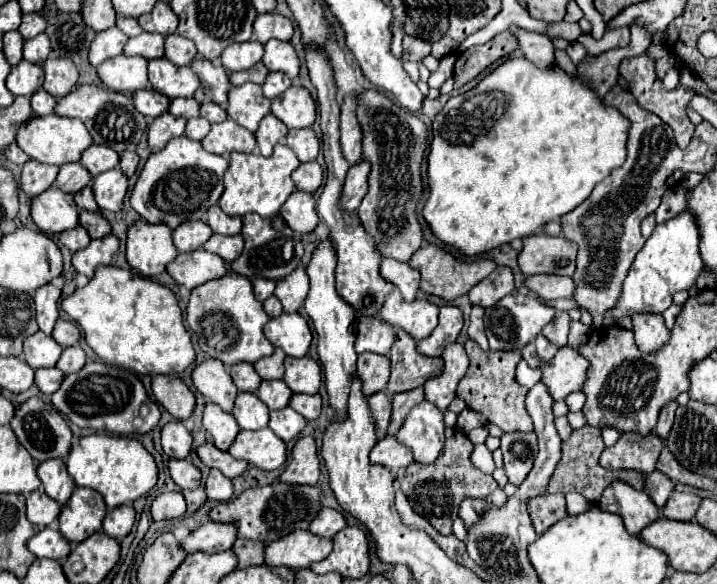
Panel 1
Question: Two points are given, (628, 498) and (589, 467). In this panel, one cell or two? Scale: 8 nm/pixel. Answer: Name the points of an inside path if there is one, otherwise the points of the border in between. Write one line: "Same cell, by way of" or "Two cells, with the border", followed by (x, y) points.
Two cells, with the border (598, 504), (604, 489), (610, 483), (617, 480), (625, 481), (636, 491), (645, 490)

